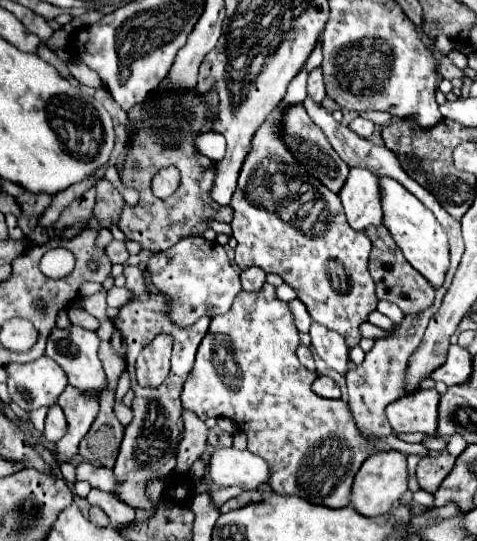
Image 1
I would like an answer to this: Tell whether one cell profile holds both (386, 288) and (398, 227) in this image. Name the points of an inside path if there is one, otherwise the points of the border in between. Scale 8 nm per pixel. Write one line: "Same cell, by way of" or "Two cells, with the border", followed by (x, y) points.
Two cells, with the border (382, 224), (389, 230), (391, 237), (395, 240), (397, 247), (403, 252), (408, 264), (411, 264), (412, 268), (415, 268), (416, 272), (418, 272)

